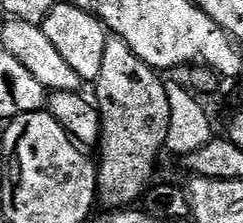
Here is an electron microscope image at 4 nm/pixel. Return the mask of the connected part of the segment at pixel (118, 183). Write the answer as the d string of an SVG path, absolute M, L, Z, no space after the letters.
M109 37L107 47L103 47L103 68L99 70L95 82L97 97L95 104L101 112L101 161L97 165L97 192L100 204L113 205L109 207L133 207L144 198L151 182L153 172L157 169L157 160L165 149L167 131L171 127L171 103L165 90L166 82L161 81L162 74L152 69L123 39Z

